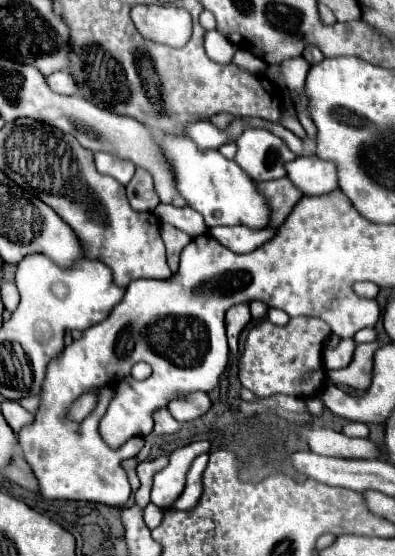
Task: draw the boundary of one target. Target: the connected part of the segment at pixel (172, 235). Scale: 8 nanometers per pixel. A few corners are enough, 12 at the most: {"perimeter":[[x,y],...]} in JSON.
{"perimeter":[[162,225],[160,235],[166,245],[172,273],[178,269],[180,251],[190,243],[186,233]]}

